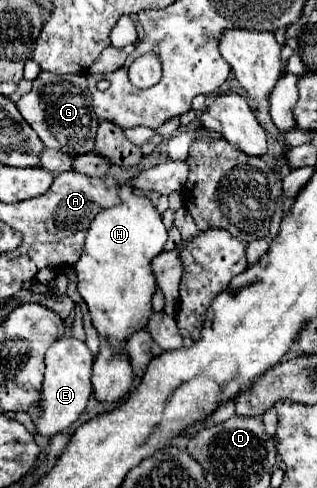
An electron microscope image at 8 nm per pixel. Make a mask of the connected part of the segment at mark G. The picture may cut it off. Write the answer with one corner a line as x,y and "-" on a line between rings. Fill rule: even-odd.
41,72
33,80
31,92
25,94
17,102
17,108
19,108
21,116
25,118
25,122
37,132
37,136
41,138
41,142
47,148
61,150
71,156
93,152
99,118
93,112
91,94
87,88
87,78
83,74
57,76
57,74

